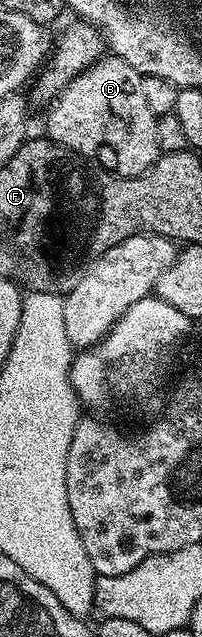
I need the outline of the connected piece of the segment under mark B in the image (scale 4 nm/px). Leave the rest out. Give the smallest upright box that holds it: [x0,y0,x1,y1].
[45,54,162,176]

